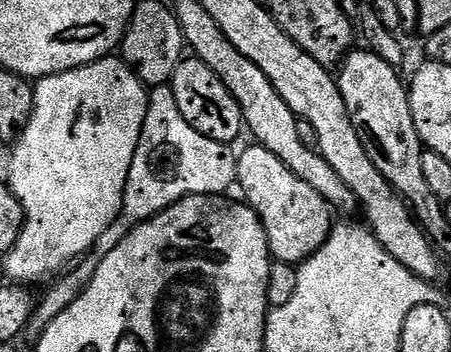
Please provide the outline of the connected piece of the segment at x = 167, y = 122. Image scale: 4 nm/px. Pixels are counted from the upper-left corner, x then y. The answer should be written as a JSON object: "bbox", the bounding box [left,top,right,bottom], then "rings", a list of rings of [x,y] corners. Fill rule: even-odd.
{"bbox":[32,85,238,331],"rings":[[[168,85],[149,88],[148,94],[150,96],[148,113],[144,117],[144,129],[140,133],[140,141],[136,145],[136,157],[132,157],[132,169],[128,173],[128,181],[124,189],[122,212],[116,217],[116,221],[112,221],[112,225],[108,225],[108,229],[104,229],[104,233],[100,233],[100,237],[96,237],[93,247],[77,262],[74,268],[70,269],[72,271],[67,270],[62,276],[59,276],[55,280],[56,285],[49,289],[41,302],[40,300],[37,302],[33,310],[32,325],[38,331],[45,330],[47,324],[55,320],[68,305],[82,295],[95,275],[96,269],[100,267],[100,261],[108,257],[108,253],[112,253],[112,249],[116,249],[120,241],[124,241],[124,237],[132,228],[139,227],[141,223],[147,223],[176,201],[186,199],[190,195],[225,196],[229,192],[226,190],[230,186],[233,188],[238,182],[238,155],[236,151],[233,151],[235,149],[233,146],[220,141],[212,141],[212,137],[204,137],[204,133],[192,129],[192,125],[184,121],[184,113],[180,113],[180,105],[176,105],[174,90]]]}

